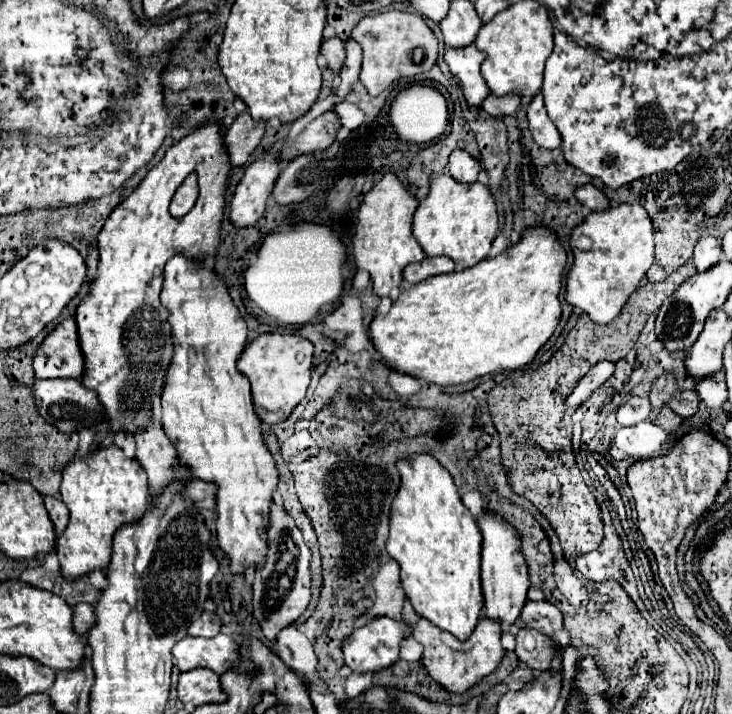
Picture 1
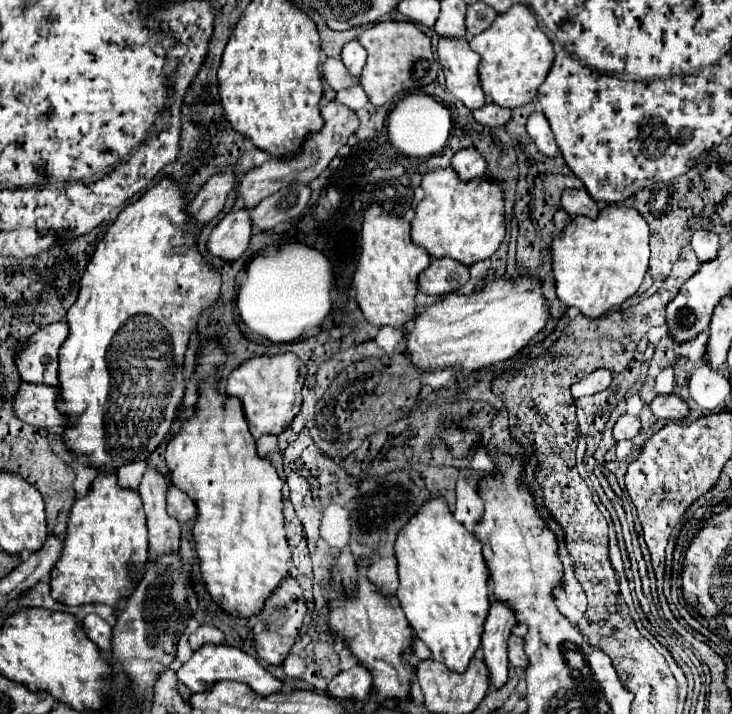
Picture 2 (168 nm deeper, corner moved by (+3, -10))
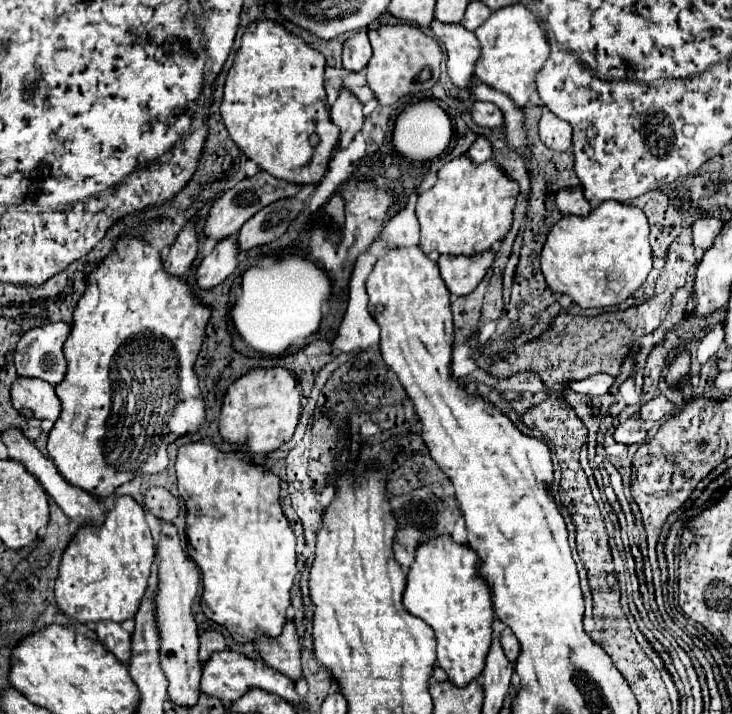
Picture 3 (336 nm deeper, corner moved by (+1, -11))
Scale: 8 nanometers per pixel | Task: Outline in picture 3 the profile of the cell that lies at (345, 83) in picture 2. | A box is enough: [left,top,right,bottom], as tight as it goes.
[343,72,373,102]

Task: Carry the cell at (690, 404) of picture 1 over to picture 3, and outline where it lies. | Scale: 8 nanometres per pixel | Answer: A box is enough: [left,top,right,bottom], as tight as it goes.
[641,396,675,422]

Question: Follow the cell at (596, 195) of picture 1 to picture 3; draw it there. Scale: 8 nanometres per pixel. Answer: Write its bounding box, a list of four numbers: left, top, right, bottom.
[557,188,591,216]

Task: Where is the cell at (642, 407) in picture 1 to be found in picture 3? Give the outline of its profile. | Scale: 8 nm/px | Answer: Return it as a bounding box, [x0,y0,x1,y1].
[615,418,645,444]

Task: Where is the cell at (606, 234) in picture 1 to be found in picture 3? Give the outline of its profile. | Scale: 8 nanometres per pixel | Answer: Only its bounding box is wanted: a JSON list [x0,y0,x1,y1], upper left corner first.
[541,202,651,308]

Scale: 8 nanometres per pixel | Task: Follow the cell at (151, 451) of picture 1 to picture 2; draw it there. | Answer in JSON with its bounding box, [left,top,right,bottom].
[139,467,179,561]

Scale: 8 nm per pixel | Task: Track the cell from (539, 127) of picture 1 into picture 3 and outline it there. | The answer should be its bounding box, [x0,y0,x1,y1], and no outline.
[539,110,571,152]

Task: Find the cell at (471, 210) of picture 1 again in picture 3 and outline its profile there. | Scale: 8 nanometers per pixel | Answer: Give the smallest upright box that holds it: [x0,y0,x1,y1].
[417,156,519,256]

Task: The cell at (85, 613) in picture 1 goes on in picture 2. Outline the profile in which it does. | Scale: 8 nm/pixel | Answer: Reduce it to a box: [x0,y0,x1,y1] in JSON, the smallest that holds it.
[83,613,111,653]

